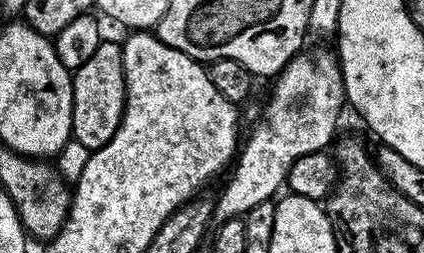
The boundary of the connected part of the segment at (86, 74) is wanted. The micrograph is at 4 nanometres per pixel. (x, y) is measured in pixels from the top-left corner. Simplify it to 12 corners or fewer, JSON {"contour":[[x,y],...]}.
{"contour":[[102,40],[72,78],[72,136],[88,151],[124,114],[123,47]]}

